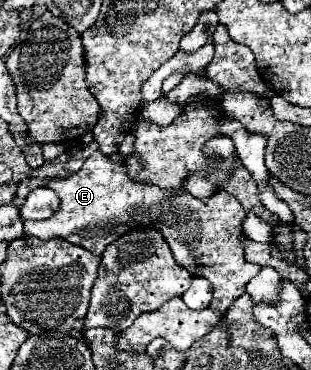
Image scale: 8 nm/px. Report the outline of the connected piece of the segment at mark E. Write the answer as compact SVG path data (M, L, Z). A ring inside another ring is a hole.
M100 150L84 162L80 172L48 180L46 186L60 196L60 208L48 220L24 222L24 234L28 236L36 236L40 240L64 238L100 256L120 234L132 230L134 226L154 224L170 244L176 262L182 264L192 276L204 276L210 280L213 288L210 308L220 312L226 312L228 306L244 294L244 286L260 272L258 264L246 262L244 248L238 242L244 208L224 190L204 202L198 202L190 210L190 192L168 192L152 184L138 184L126 176L124 162L112 162ZM190 256L198 262L190 262Z

